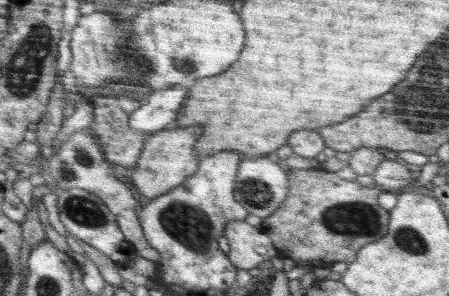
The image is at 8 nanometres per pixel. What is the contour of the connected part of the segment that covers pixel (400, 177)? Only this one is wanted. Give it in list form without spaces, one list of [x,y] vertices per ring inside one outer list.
[[[385,159],[370,174],[374,177],[374,182],[384,191],[403,191],[404,187],[411,188],[416,180],[417,174],[411,172],[406,166],[399,162]]]

